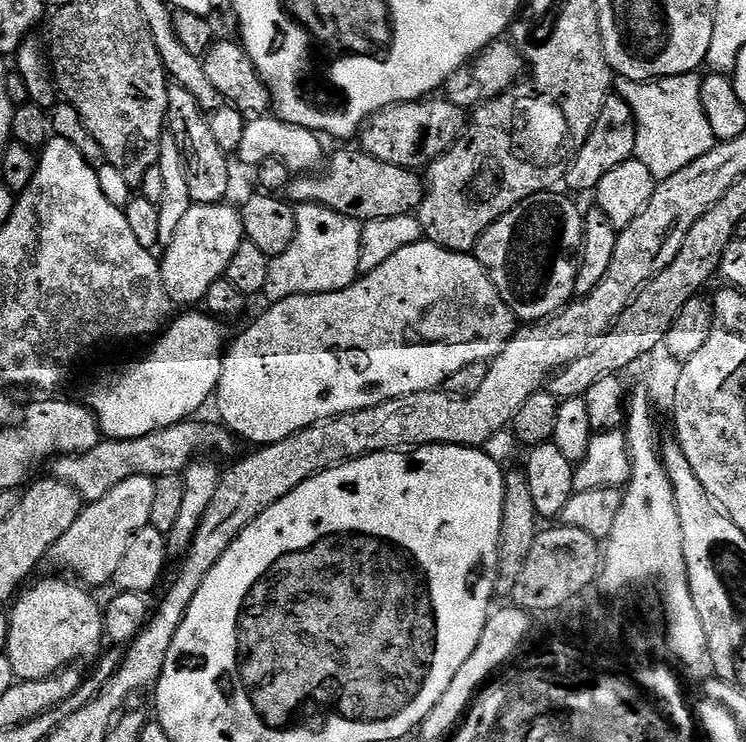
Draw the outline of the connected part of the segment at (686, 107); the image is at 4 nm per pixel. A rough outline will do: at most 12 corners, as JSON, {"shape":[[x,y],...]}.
{"shape":[[616,76],[657,181],[716,147],[701,77]]}

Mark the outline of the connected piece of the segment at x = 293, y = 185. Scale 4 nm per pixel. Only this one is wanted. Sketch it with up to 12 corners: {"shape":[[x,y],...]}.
{"shape":[[363,150],[334,153],[286,189],[361,222],[407,216],[419,171]]}

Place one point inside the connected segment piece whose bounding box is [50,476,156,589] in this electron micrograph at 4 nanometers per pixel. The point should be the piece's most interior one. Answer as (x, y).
(92, 549)

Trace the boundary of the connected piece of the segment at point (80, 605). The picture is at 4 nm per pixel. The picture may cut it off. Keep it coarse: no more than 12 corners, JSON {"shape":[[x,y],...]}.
{"shape":[[75,579],[29,583],[11,605],[17,680],[95,657],[101,601]]}

